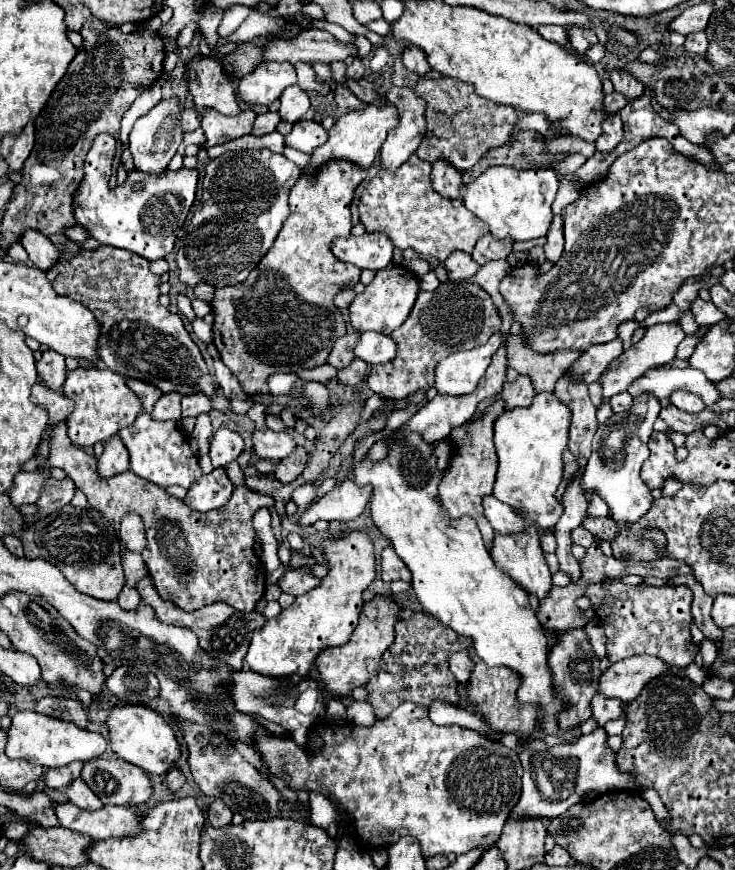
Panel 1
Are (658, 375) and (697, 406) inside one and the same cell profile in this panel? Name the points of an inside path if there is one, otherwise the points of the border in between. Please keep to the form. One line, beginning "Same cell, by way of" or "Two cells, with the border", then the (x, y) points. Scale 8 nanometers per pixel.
Two cells, with the border (669, 399), (673, 392), (676, 392), (677, 390), (686, 390), (687, 392), (697, 394), (697, 396), (699, 396), (699, 398), (703, 400), (706, 406)

